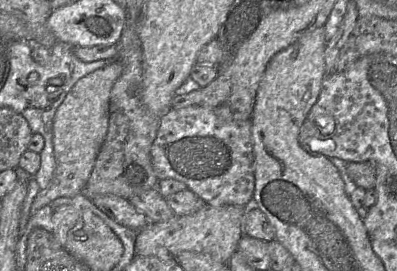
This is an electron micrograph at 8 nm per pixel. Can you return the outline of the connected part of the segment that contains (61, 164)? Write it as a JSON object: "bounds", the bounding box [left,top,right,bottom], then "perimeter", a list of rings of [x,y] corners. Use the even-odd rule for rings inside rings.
{"bounds":[31,59,123,216],"perimeter":[[[118,59],[80,78],[58,107],[53,119],[55,171],[49,185],[40,189],[32,206],[31,216],[41,207],[61,197],[74,197],[85,189],[99,150],[105,140],[109,122],[111,89],[121,76],[123,65]]]}

